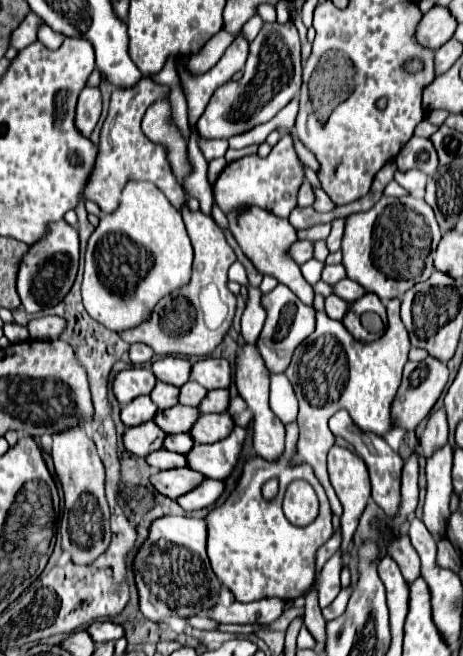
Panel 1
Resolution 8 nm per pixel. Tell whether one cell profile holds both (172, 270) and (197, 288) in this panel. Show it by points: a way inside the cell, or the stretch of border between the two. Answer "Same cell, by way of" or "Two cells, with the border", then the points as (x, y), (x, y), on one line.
Two cells, with the border (155, 307), (165, 296), (170, 296), (175, 290), (186, 286), (186, 283), (190, 282), (194, 250), (188, 234)

